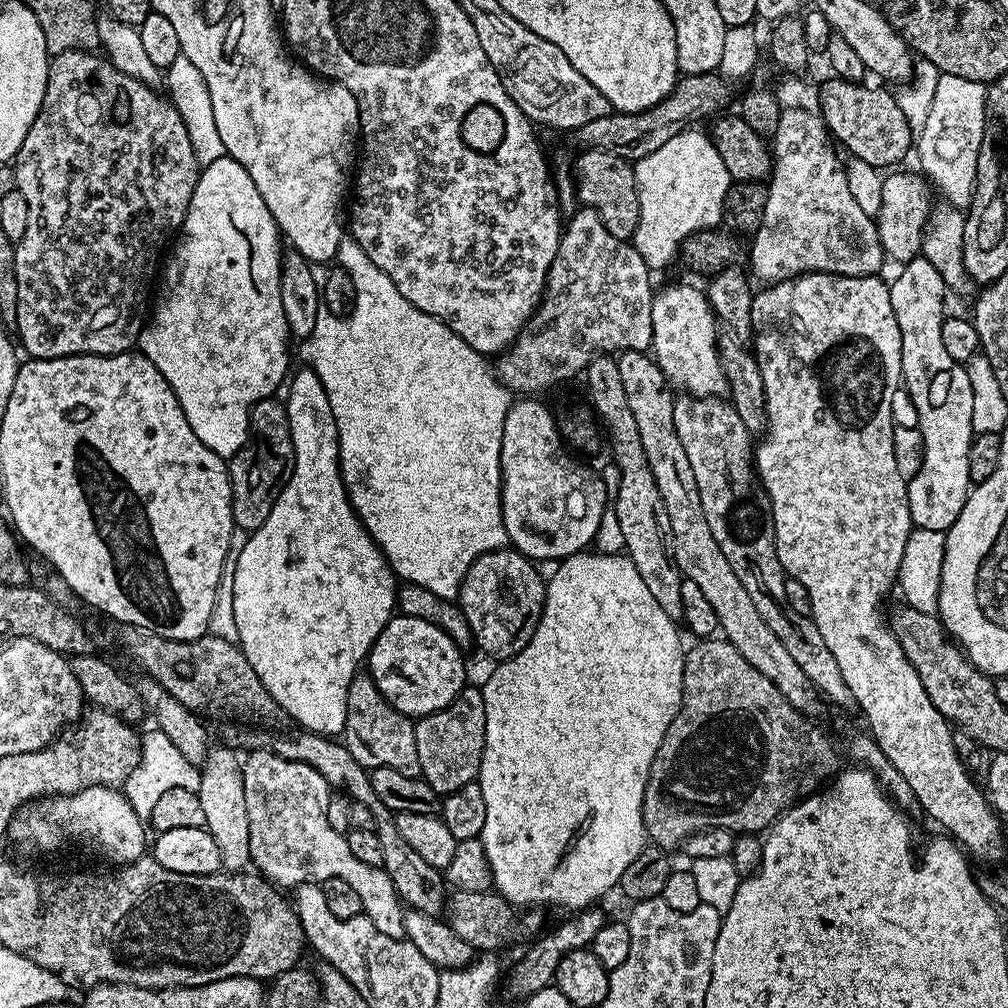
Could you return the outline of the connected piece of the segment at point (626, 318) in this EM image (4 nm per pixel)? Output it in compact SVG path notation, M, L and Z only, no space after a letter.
M581 207L579 210L571 213L569 220L572 221L569 224L567 221L566 227L561 231L558 254L550 266L550 274L544 287L544 295L540 301L539 308L532 313L532 319L528 321L520 337L509 346L507 352L503 353L495 361L497 364L494 364L494 371L500 377L501 384L513 394L544 394L540 392L554 387L555 384L562 383L563 380L572 380L575 376L577 379L597 354L619 354L621 352L629 352L630 350L648 352L652 347L652 302L654 299L654 287L652 288L652 280L650 278L652 276L646 262L643 261L638 250L633 248L633 245L629 241L614 238L614 234L610 234L610 230L606 230L602 218L594 209Z

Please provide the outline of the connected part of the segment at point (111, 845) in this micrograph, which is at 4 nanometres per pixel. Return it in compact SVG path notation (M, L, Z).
M95 784L81 792L56 794L27 805L16 813L7 835L32 848L60 848L68 843L81 844L97 852L102 859L113 860L111 863L119 866L145 855L149 840L144 833L144 824L145 821L119 787Z

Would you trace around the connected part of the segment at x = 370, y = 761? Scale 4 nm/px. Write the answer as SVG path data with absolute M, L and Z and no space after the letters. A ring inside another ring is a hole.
M357 674L350 682L342 742L363 768L389 768L398 770L398 774L420 776L413 717L404 716L393 708L391 702L378 690L372 677L367 674Z

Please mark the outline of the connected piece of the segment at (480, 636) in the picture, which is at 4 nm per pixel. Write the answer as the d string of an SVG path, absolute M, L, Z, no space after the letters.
M505 546L482 554L470 566L470 570L466 570L464 580L460 584L458 603L472 631L475 647L477 649L480 647L486 655L493 656L493 661L508 660L519 654L526 646L526 642L530 642L530 638L538 626L544 609L546 580L543 575L540 577L540 572L536 568L539 567L528 557L523 556L521 552L511 546Z

